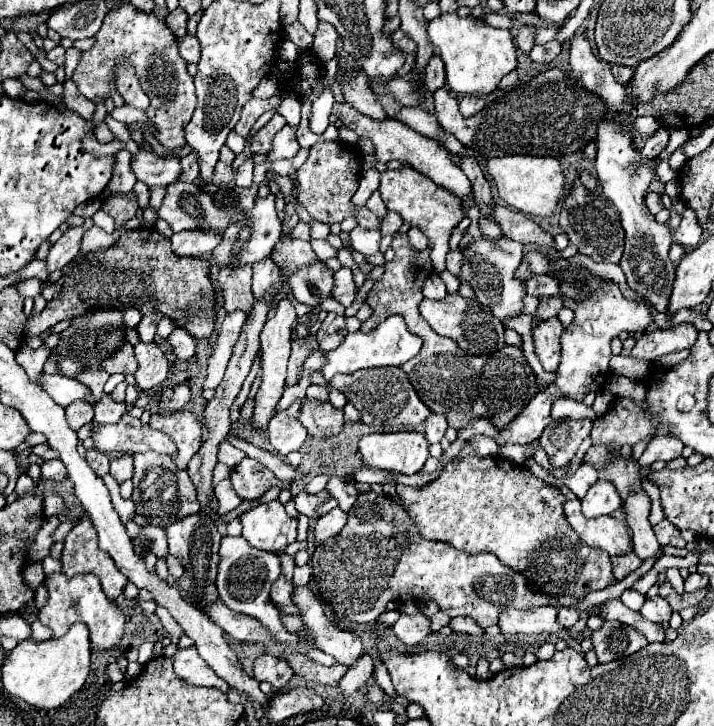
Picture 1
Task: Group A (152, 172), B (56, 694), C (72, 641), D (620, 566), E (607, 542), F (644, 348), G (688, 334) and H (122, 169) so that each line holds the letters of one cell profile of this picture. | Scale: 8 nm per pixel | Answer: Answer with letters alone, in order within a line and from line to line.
A
B C
D
E
F G
H

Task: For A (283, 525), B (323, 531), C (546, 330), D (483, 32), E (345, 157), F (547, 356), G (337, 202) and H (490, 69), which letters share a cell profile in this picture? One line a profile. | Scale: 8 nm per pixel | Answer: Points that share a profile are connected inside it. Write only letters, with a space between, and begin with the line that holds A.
A
B
C F
D H
E G

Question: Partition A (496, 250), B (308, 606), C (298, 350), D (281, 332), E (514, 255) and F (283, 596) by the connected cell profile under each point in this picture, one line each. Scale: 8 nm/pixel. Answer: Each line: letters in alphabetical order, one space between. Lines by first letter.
A E
B
C
D
F

